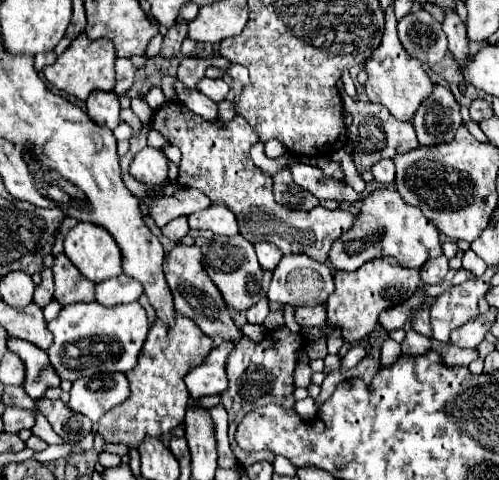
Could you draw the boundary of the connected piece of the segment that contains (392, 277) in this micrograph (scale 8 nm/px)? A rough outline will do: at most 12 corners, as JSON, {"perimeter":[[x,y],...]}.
{"perimeter":[[394,257],[336,273],[328,321],[358,343],[420,287]]}

